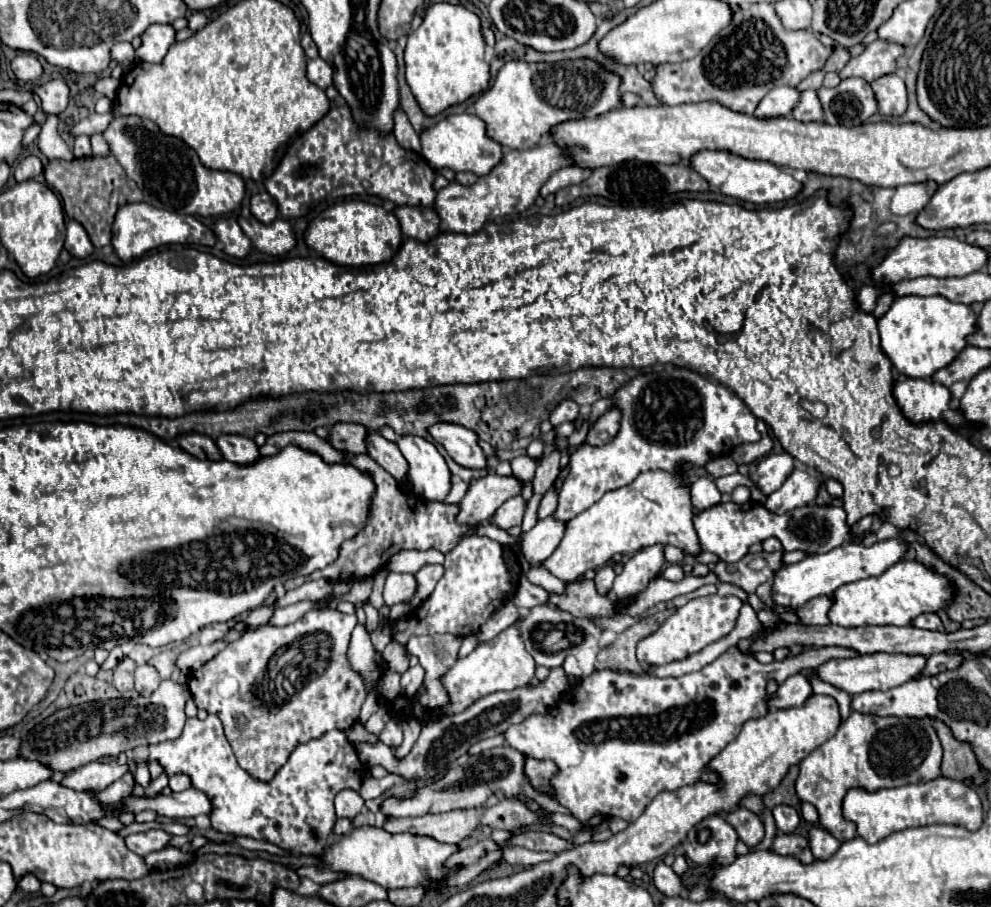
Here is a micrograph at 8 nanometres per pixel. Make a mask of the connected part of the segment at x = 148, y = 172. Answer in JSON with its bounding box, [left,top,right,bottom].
[103,116,245,218]

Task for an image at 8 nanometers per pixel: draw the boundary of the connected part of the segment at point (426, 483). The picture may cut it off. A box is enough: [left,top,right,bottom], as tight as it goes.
[397,436,451,500]

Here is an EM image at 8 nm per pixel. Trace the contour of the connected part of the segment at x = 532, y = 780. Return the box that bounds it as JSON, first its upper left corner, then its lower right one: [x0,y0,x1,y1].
[525,756,557,798]

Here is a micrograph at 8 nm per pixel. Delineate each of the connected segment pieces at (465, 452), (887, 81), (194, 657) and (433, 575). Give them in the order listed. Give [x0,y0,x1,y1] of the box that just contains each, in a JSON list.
[[429,422,487,470],[871,74,907,116],[177,640,229,674],[409,564,445,606]]

